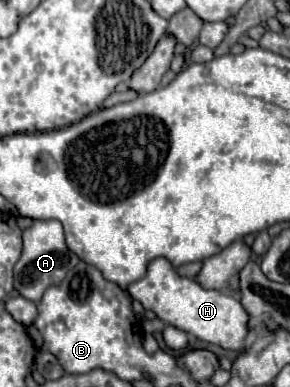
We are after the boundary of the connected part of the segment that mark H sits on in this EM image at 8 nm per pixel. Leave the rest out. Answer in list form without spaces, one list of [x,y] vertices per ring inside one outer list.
[[[164,258],[152,260],[148,264],[146,276],[140,278],[138,282],[132,282],[128,286],[128,292],[146,310],[152,310],[166,326],[174,326],[200,340],[218,344],[228,350],[244,348],[244,338],[248,334],[248,328],[246,328],[248,314],[242,308],[240,300],[234,296],[222,294],[218,290],[206,290],[194,278],[180,276],[174,270],[174,266]]]

